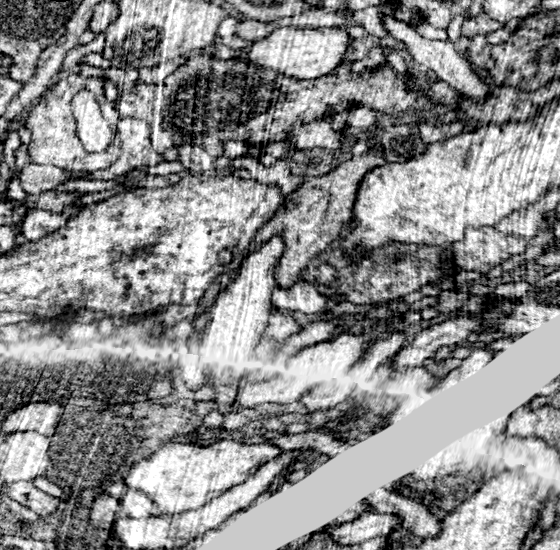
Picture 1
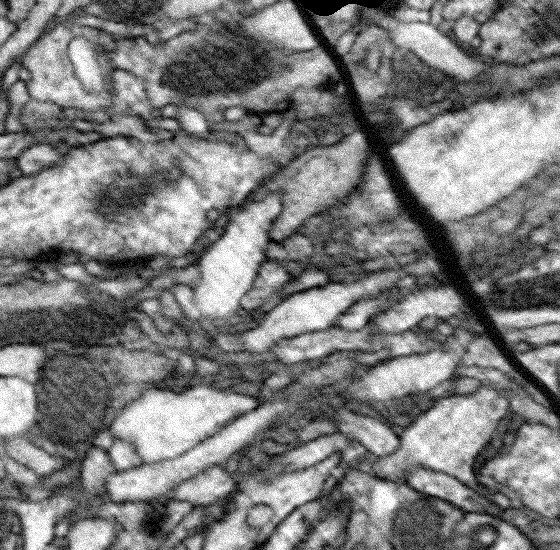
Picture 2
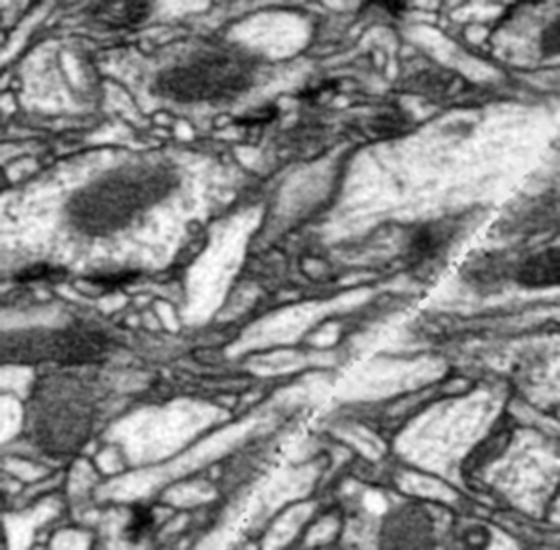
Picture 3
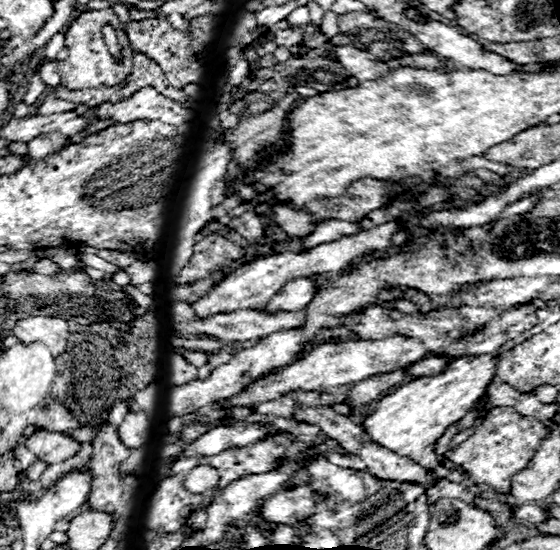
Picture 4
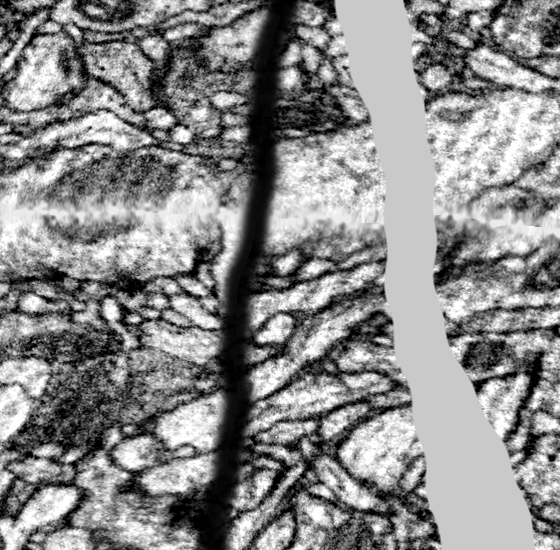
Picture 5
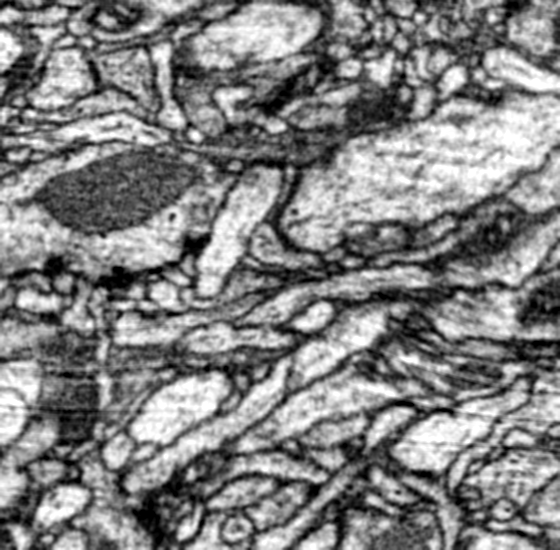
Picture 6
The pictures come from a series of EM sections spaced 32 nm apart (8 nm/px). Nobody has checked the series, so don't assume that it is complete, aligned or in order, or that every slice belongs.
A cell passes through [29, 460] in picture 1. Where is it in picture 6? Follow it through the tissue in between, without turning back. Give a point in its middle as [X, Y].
[0, 418]

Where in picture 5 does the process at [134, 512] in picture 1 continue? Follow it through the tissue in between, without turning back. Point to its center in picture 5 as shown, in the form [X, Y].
[137, 453]

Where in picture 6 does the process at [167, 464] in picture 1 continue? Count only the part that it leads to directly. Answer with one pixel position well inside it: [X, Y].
[166, 413]

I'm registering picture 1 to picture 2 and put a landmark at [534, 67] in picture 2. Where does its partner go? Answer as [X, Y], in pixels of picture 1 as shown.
[544, 92]

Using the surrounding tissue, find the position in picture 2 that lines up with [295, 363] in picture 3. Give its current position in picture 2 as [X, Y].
[324, 345]

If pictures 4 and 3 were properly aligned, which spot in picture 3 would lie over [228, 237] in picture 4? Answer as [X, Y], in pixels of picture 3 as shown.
[260, 284]

